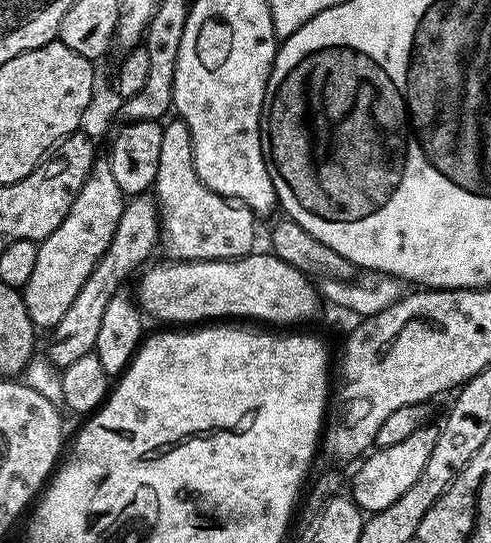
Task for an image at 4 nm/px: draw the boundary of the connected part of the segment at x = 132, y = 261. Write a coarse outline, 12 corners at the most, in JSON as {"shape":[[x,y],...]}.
{"shape":[[128,198],[73,305],[50,332],[55,368],[94,352],[119,286],[160,243],[158,202]]}

